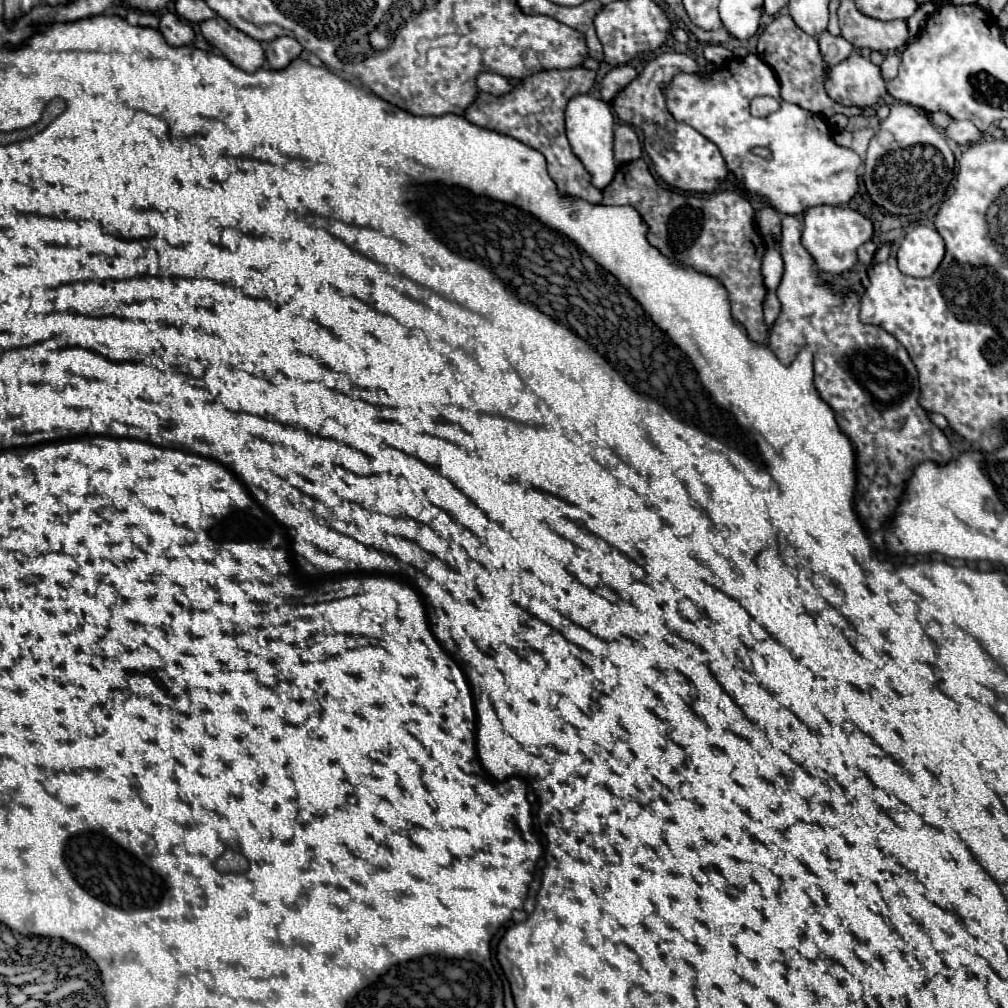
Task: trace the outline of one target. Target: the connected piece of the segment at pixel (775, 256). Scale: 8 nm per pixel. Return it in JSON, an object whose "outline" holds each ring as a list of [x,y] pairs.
{"outline":[[[768,246],[766,254],[764,254],[764,260],[762,260],[762,276],[764,276],[766,288],[768,290],[776,290],[780,280],[782,280],[782,274],[784,274],[782,256],[780,256],[778,248]]]}

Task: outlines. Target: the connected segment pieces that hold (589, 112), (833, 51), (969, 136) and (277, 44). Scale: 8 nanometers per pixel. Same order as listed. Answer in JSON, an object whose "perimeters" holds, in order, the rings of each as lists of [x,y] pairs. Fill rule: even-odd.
{"perimeters":[[[[578,94],[566,106],[568,140],[572,144],[574,154],[578,154],[586,170],[590,170],[592,182],[598,190],[604,190],[614,180],[616,174],[616,164],[612,158],[612,126],[614,126],[614,116],[610,104],[600,98],[594,98],[592,94]]],[[[822,32],[818,42],[820,42],[820,50],[822,50],[822,54],[830,66],[840,64],[842,60],[846,60],[852,54],[852,44],[844,38],[832,36],[830,32]]],[[[952,120],[944,132],[948,138],[952,138],[960,146],[976,144],[982,138],[982,132],[970,120]]],[[[278,36],[268,44],[264,44],[264,48],[266,48],[266,60],[272,70],[280,70],[282,66],[288,66],[302,52],[300,42],[292,36]]]]}

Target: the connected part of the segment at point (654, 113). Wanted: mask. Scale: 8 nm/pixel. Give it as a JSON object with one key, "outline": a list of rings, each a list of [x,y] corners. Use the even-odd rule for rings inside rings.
{"outline":[[[678,52],[662,54],[662,56],[654,58],[652,62],[648,62],[646,68],[642,70],[642,74],[636,80],[632,80],[622,92],[616,94],[616,98],[612,100],[612,106],[622,122],[626,122],[634,128],[642,128],[644,148],[646,148],[648,156],[652,158],[658,176],[664,182],[668,182],[670,186],[680,188],[684,192],[710,194],[710,180],[722,182],[726,178],[728,168],[726,168],[726,162],[714,142],[710,142],[706,136],[702,136],[692,126],[678,122],[668,112],[664,90],[672,82],[672,78],[680,72],[684,72],[684,74],[690,72],[690,74],[702,76],[702,66],[686,54],[678,54]]]}

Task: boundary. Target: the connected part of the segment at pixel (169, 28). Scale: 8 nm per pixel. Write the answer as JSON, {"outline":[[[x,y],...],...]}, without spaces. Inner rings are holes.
{"outline":[[[166,12],[162,14],[160,18],[160,28],[166,42],[170,42],[170,46],[184,46],[184,44],[192,44],[194,42],[194,30],[192,26],[182,20],[178,14],[172,14],[172,12]]]}

